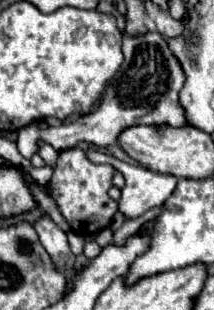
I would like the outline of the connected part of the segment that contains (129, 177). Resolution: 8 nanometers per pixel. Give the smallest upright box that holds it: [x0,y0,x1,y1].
[86,150,178,218]

